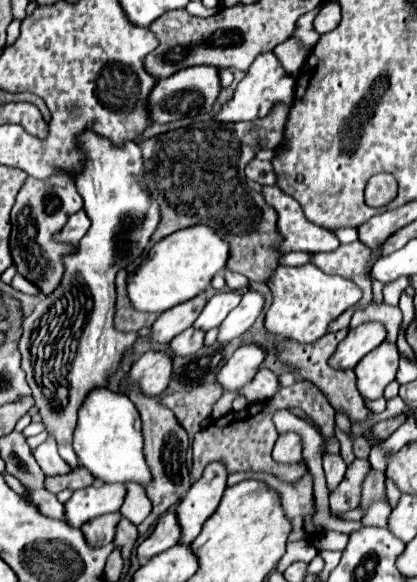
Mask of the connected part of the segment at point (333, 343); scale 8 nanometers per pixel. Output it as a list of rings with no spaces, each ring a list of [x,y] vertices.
[[[344,328],[344,330],[336,332],[336,334],[334,332],[332,334],[326,334],[324,338],[316,340],[312,344],[298,344],[294,340],[286,340],[284,338],[282,344],[280,344],[280,360],[286,362],[288,366],[292,366],[302,380],[310,380],[312,384],[316,384],[326,394],[326,398],[330,400],[330,404],[336,410],[346,412],[352,422],[358,422],[358,420],[366,420],[370,416],[370,412],[366,410],[364,400],[362,400],[360,392],[356,390],[356,374],[354,374],[354,370],[336,370],[336,368],[330,368],[330,364],[328,364],[330,356],[336,352],[338,342],[346,334],[348,334],[348,328]]]

